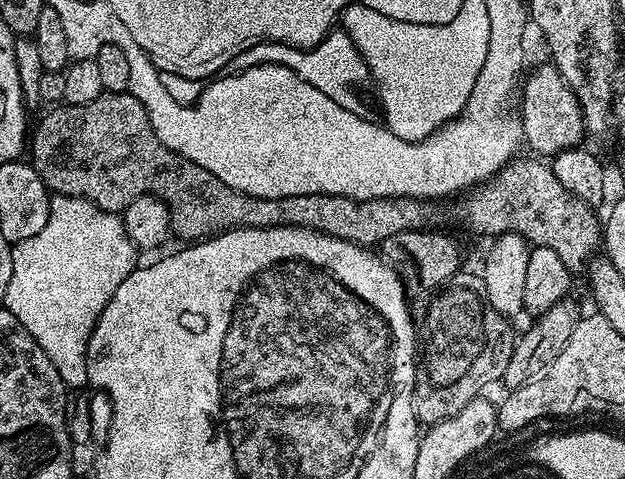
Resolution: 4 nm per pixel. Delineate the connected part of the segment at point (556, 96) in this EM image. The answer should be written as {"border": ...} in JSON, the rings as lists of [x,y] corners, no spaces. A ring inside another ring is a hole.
{"border":[[[545,63],[535,66],[525,81],[525,90],[520,90],[519,99],[520,97],[523,141],[526,146],[529,144],[537,152],[534,154],[538,158],[552,159],[555,154],[582,144],[581,137],[586,136],[586,131],[581,105],[554,65]]]}

